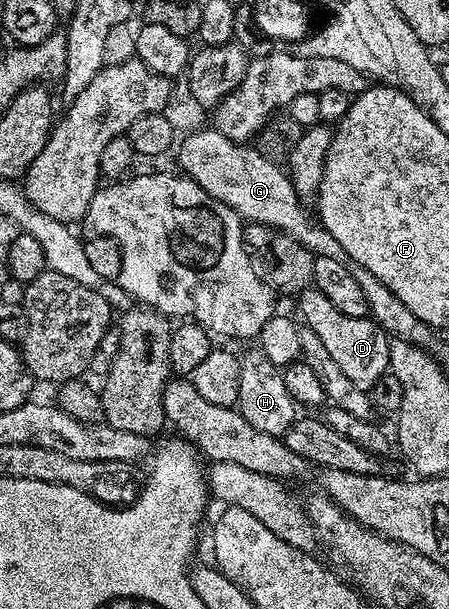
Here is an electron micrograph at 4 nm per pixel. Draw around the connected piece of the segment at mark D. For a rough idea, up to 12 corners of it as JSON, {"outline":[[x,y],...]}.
{"outline":[[321,291],[297,295],[302,323],[357,388],[388,373],[391,343],[368,316]]}

